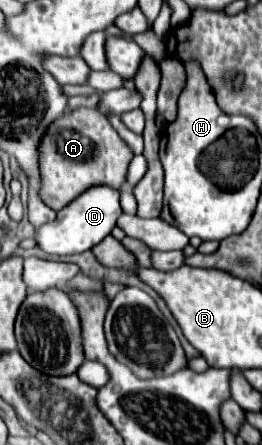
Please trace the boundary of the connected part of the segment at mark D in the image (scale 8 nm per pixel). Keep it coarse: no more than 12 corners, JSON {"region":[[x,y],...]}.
{"region":[[88,189],[34,231],[48,255],[92,249],[116,227],[120,191]]}

